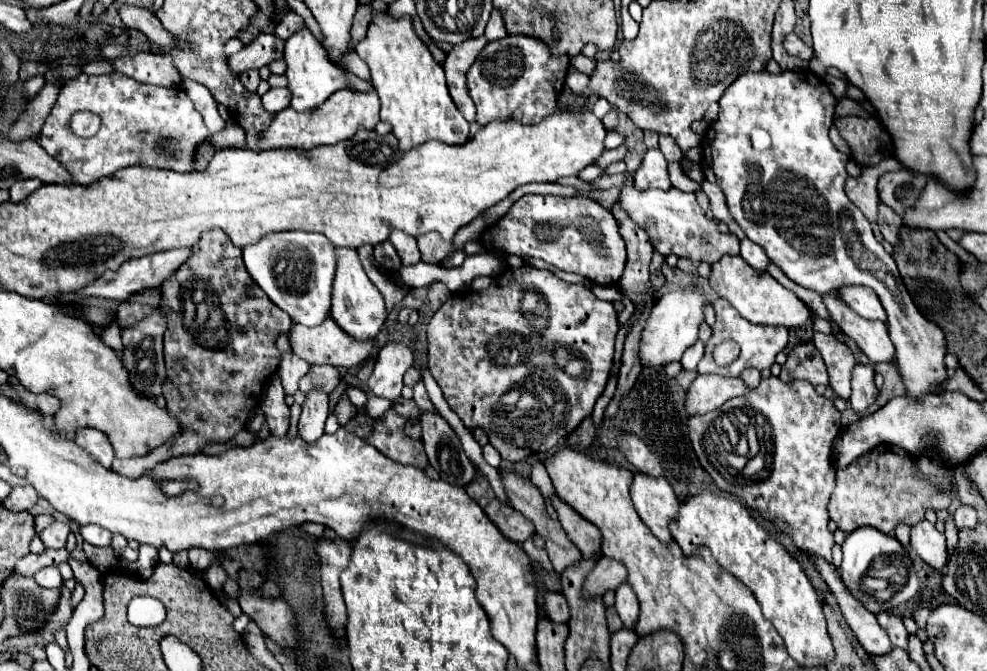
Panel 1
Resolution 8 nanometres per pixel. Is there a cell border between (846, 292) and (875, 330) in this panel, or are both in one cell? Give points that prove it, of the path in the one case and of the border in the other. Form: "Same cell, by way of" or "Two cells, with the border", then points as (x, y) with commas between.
Two cells, with the border (838, 294), (856, 314), (861, 315), (865, 319), (879, 320), (886, 323)

